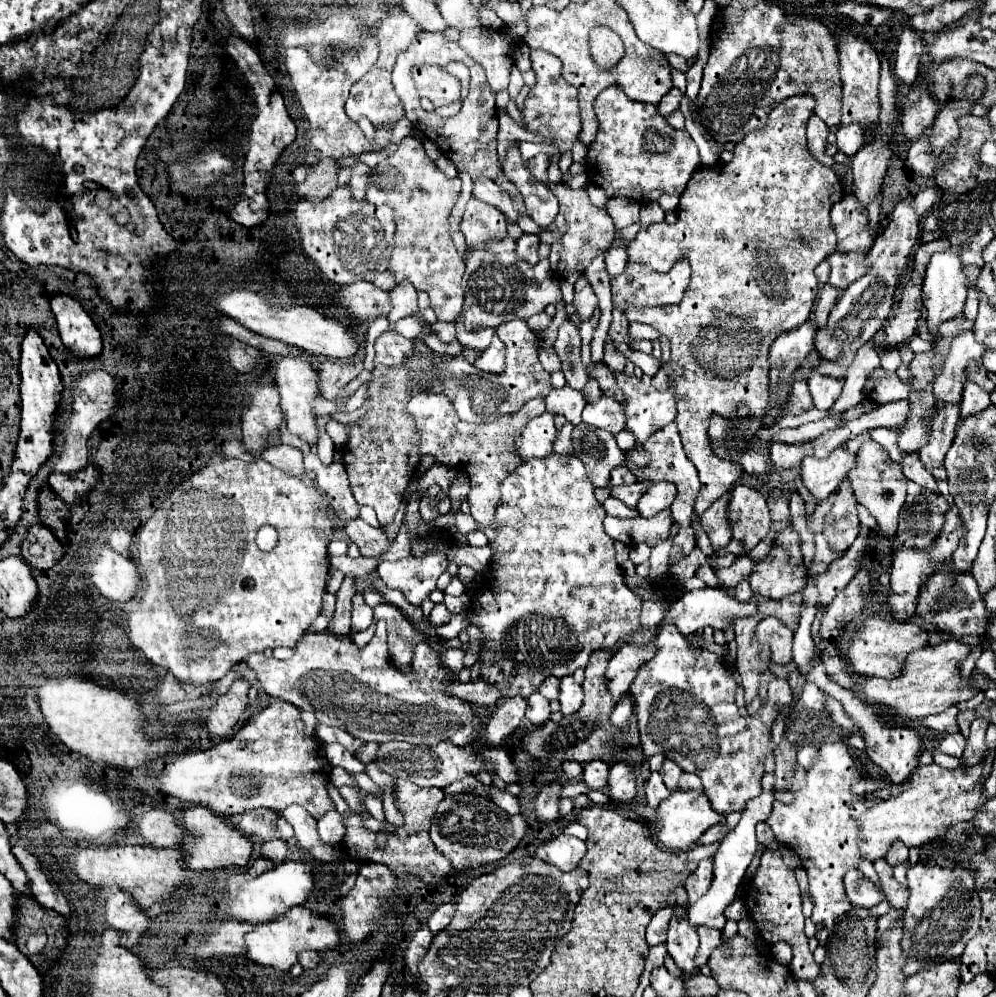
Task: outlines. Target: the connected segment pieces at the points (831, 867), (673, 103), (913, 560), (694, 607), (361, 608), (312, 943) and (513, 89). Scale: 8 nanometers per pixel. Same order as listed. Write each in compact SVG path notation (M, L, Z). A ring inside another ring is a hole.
M824 741L818 751L818 759L812 769L806 771L806 787L794 793L790 805L772 807L766 823L774 831L780 843L786 843L802 861L802 867L808 873L810 897L814 901L812 923L816 925L816 939L820 945L826 943L838 915L852 909L844 893L842 879L848 869L858 863L858 845L854 831L854 817L850 815L850 805L856 801L856 795L850 793L850 783L856 781L858 769L848 753L844 741Z
M672 87L672 91L670 91L668 95L664 95L664 97L662 97L662 103L658 105L658 111L660 111L664 117L668 117L670 113L674 113L674 111L678 109L680 95L682 95L682 91L680 91L680 89L676 89L676 87Z
M952 507L948 511L948 519L946 519L946 527L948 533L944 533L946 529L942 529L942 533L932 541L930 547L926 549L916 549L916 547L900 547L894 557L892 557L892 565L890 565L890 595L888 595L888 607L892 611L892 615L900 621L908 621L914 613L916 613L916 603L918 603L918 595L922 585L926 583L928 577L932 577L936 571L940 571L940 567L950 559L950 555L954 553L954 547L958 547L958 535L962 535L962 523L958 523L958 509Z
M704 587L704 589L698 589L698 591L688 591L676 603L672 603L670 605L670 613L662 619L662 623L674 623L678 627L678 631L682 631L682 635L696 633L698 629L704 629L704 627L712 627L712 629L724 631L724 629L734 627L736 619L756 615L756 609L758 609L756 603L738 601L738 599L726 595L724 589Z
M356 593L352 599L352 629L354 631L368 629L374 623L372 615L374 615L374 611L364 603L362 593Z
M294 907L292 911L270 919L266 923L258 923L246 935L246 957L258 965L274 967L278 971L290 971L290 967L298 961L296 955L302 949L324 951L338 945L338 929L326 917L320 917L304 907Z
M514 67L514 71L510 73L510 85L508 85L508 93L510 93L510 99L516 99L516 95L522 91L524 87L524 79L522 79L522 73L518 67Z

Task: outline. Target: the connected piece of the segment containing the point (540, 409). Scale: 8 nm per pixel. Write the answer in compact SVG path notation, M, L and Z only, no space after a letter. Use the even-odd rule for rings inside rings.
M420 393L412 397L406 405L406 413L412 415L418 439L416 447L420 449L420 455L432 455L436 463L442 463L450 469L462 471L470 479L470 515L494 529L494 511L500 503L500 485L506 479L506 475L520 463L520 459L512 453L514 445L514 435L522 431L522 427L532 419L544 413L544 399L536 397L530 399L520 411L512 415L498 417L494 423L482 423L482 425L470 425L458 419L456 409L450 399L444 395L430 395L430 393Z

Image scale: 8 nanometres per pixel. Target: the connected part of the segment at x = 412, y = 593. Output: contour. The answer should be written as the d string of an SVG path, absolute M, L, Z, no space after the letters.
M434 541L430 553L422 557L410 555L400 561L380 561L376 571L390 589L402 591L408 603L420 605L436 589L436 581L446 567L448 549L444 543Z

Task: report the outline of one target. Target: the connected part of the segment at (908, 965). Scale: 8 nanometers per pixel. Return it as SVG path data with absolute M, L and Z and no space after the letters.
M916 863L908 869L908 907L904 911L902 953L904 975L916 975L922 969L932 969L938 963L956 961L966 943L976 935L980 923L980 899L974 891L974 877L964 869L940 869L934 863Z

